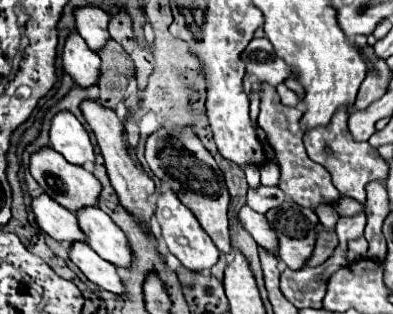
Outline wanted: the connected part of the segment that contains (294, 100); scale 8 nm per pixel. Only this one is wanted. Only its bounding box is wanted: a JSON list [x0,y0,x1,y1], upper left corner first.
[277,85,299,107]

